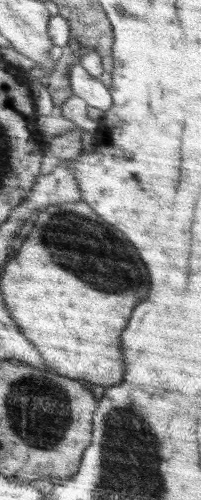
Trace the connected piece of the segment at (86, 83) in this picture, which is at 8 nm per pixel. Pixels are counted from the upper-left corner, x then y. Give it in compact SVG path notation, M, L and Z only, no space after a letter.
M79 63L68 68L68 81L72 94L77 95L98 113L105 113L112 105L112 96L101 79L93 78Z

